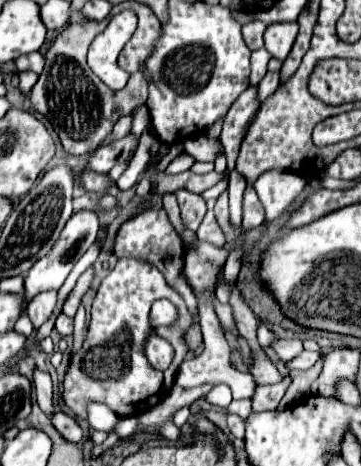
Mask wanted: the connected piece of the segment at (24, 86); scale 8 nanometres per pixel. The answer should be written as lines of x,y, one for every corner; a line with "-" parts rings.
22,71
20,73
20,85
18,85
18,89
22,93
30,93
30,89
34,87
36,81
38,81
38,75
34,71

